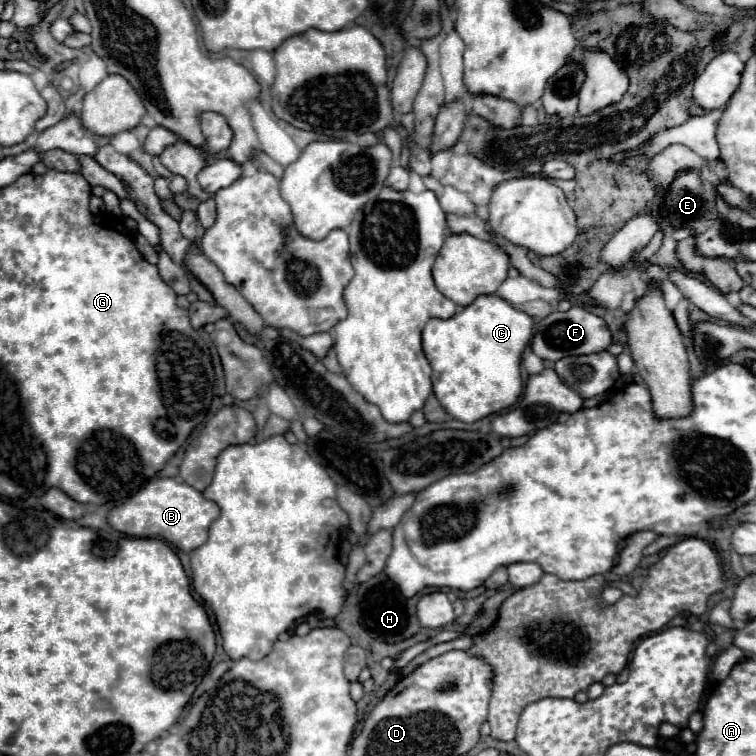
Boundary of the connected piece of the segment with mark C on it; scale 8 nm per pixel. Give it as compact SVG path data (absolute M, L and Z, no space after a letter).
M494 294L478 296L472 304L464 306L452 318L428 320L422 332L422 348L432 366L432 384L440 406L460 422L476 422L488 414L502 412L516 404L522 394L520 358L532 338L532 328L534 320L526 312L512 308L506 300Z

